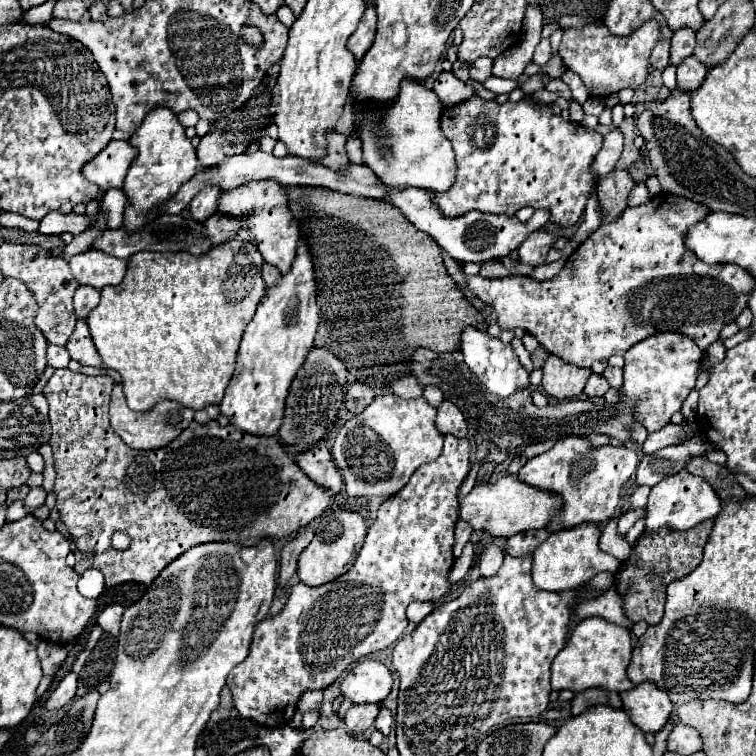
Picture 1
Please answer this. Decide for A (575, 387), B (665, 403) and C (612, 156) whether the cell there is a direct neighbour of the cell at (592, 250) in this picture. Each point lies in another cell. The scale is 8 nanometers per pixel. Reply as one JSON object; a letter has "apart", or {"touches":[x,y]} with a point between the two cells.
{"A":{"touches":[569,362]},"B":{"touches":[663,332]},"C":"apart"}

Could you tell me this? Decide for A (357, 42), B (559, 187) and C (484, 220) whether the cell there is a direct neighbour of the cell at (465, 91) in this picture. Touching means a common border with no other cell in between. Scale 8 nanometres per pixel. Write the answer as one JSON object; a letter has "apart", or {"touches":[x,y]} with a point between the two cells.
{"A":"apart","B":{"touches":[459,102]},"C":"apart"}

